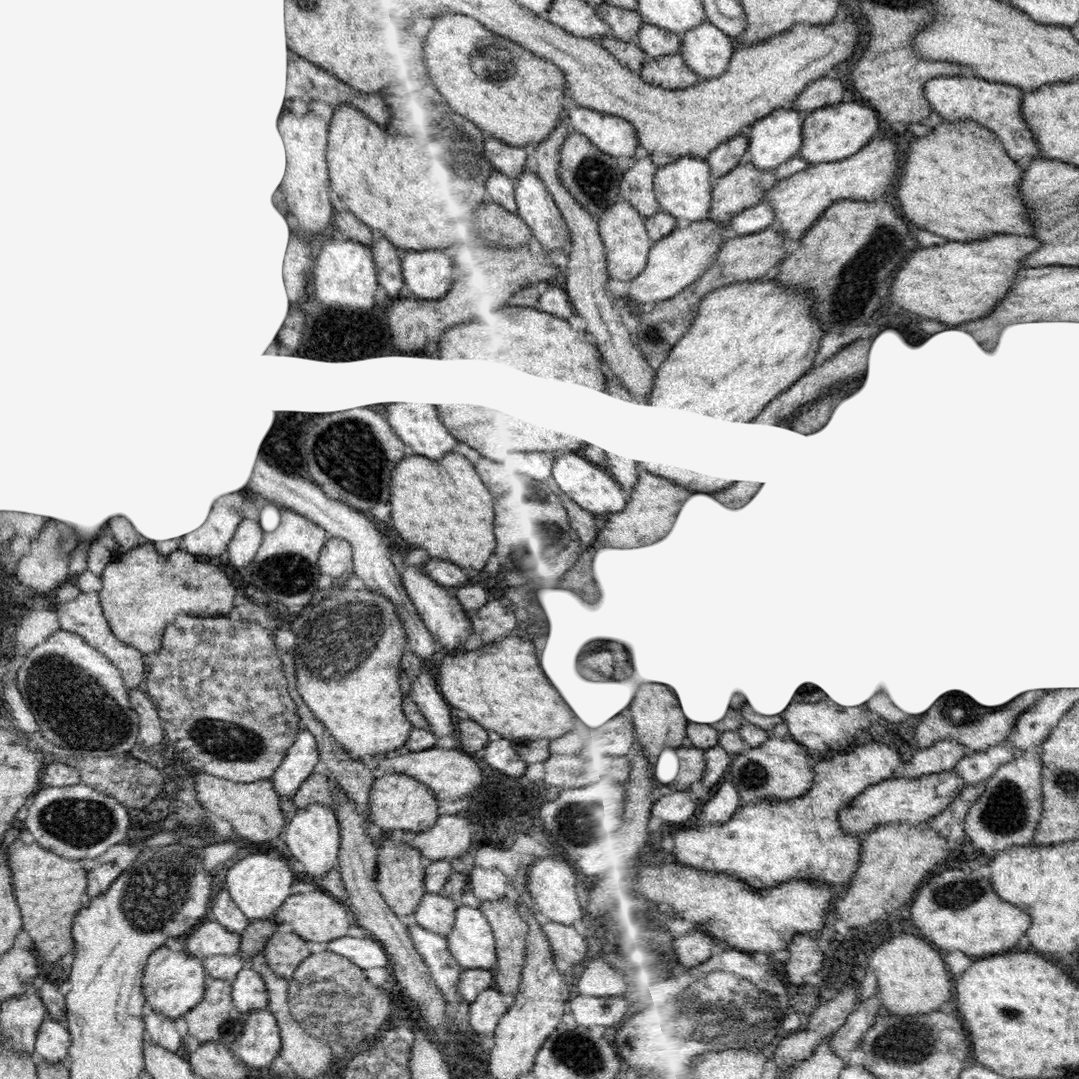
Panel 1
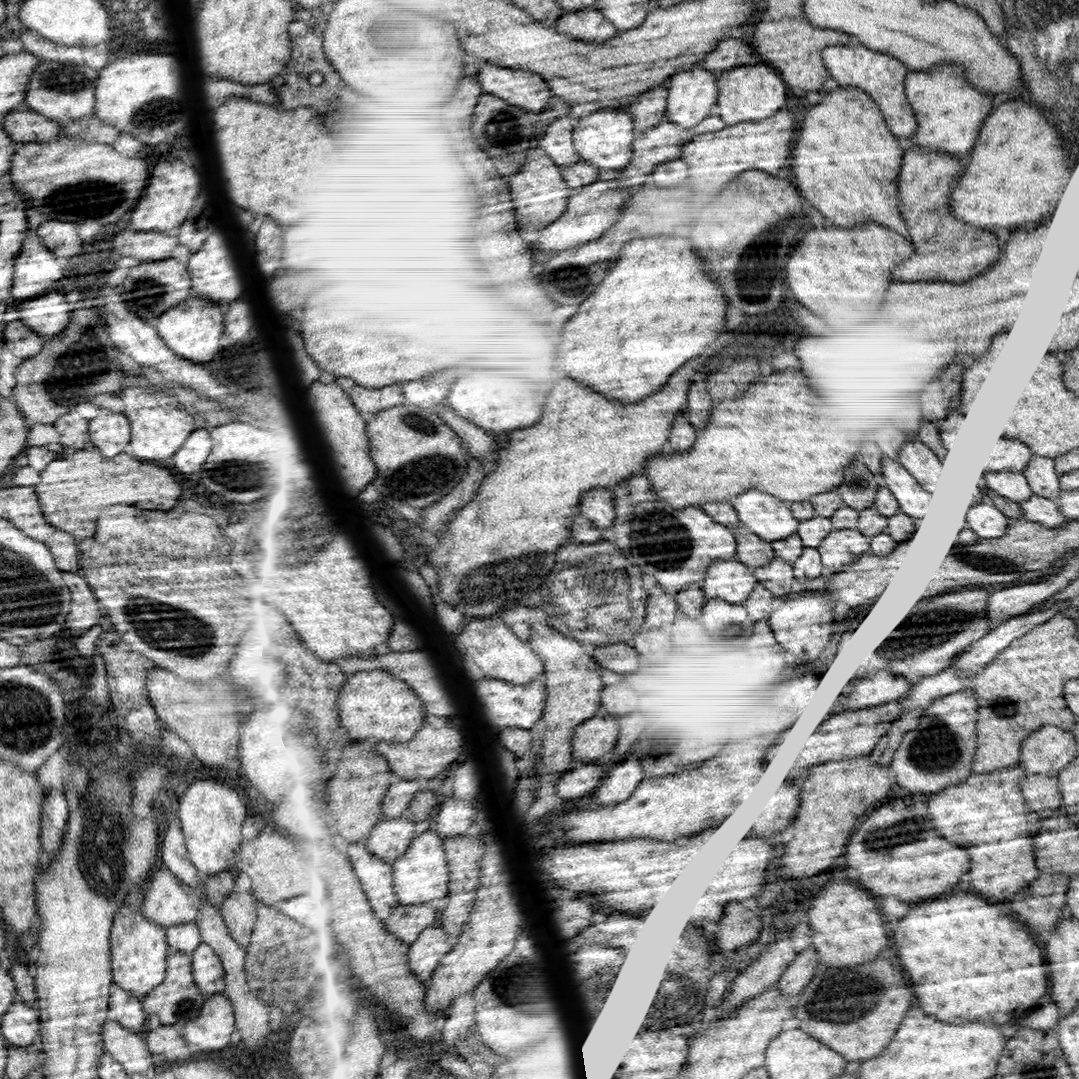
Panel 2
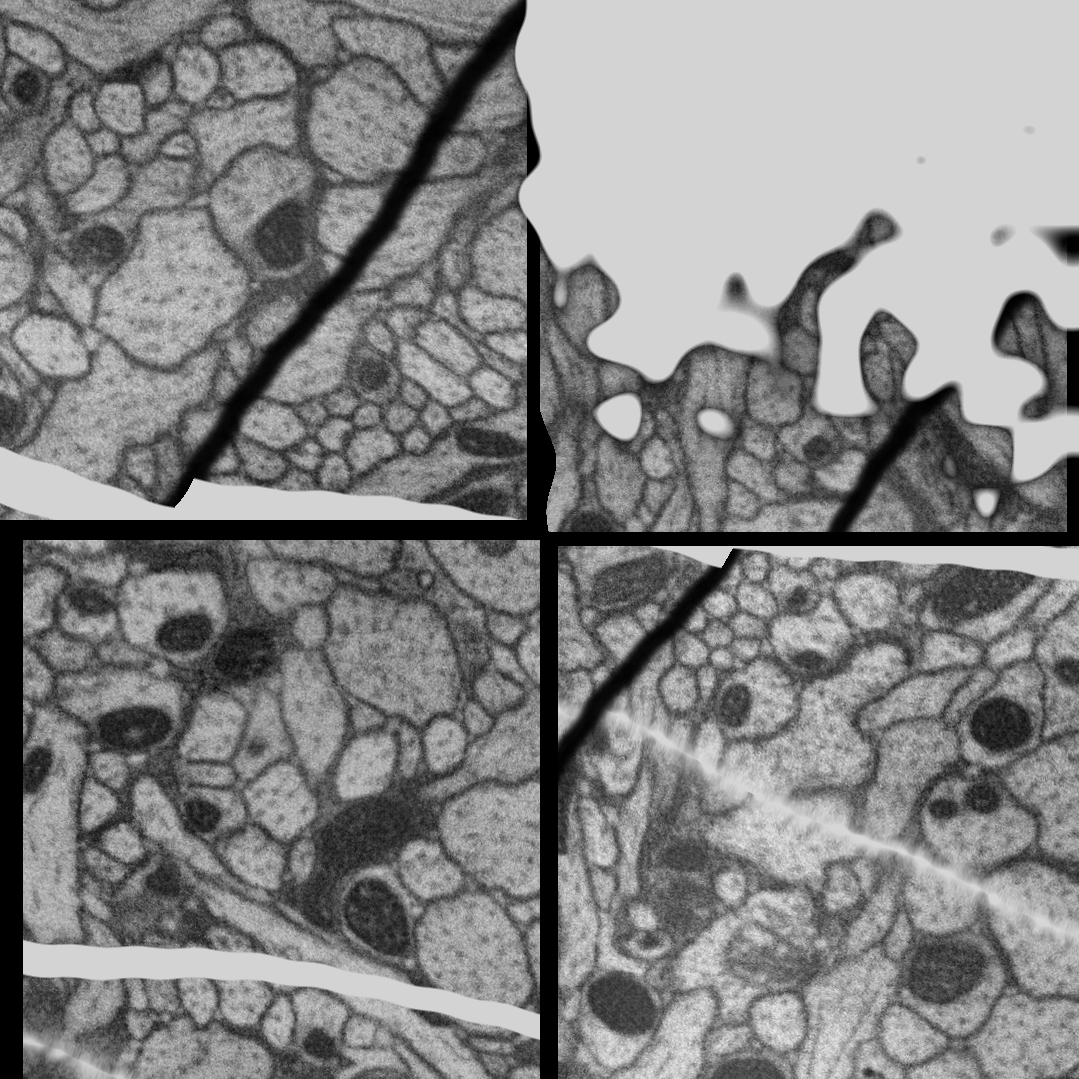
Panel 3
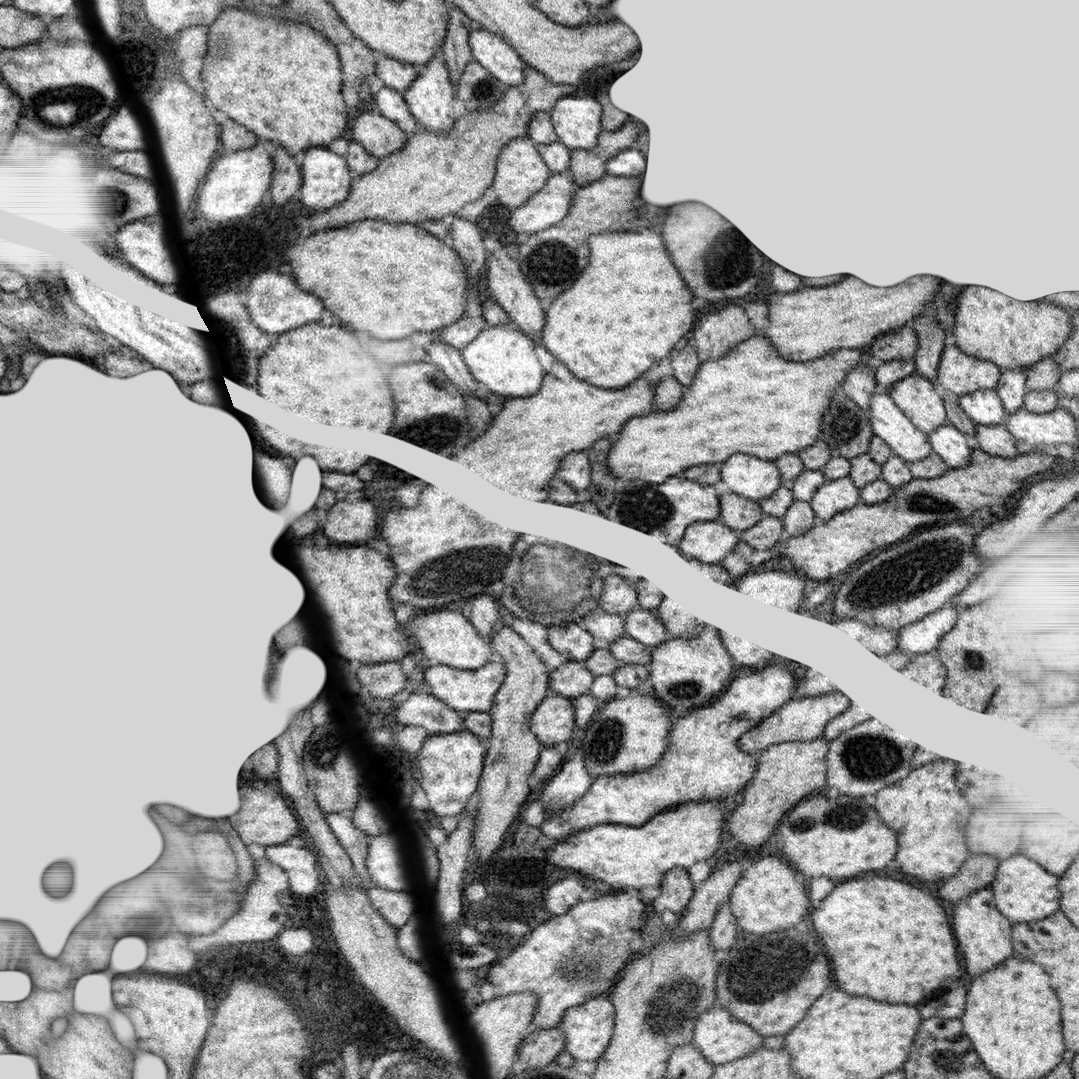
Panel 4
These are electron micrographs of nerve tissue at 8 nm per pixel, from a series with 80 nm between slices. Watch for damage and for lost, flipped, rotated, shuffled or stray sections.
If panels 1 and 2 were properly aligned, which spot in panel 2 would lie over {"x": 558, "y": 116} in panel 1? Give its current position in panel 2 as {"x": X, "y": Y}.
{"x": 465, "y": 80}

